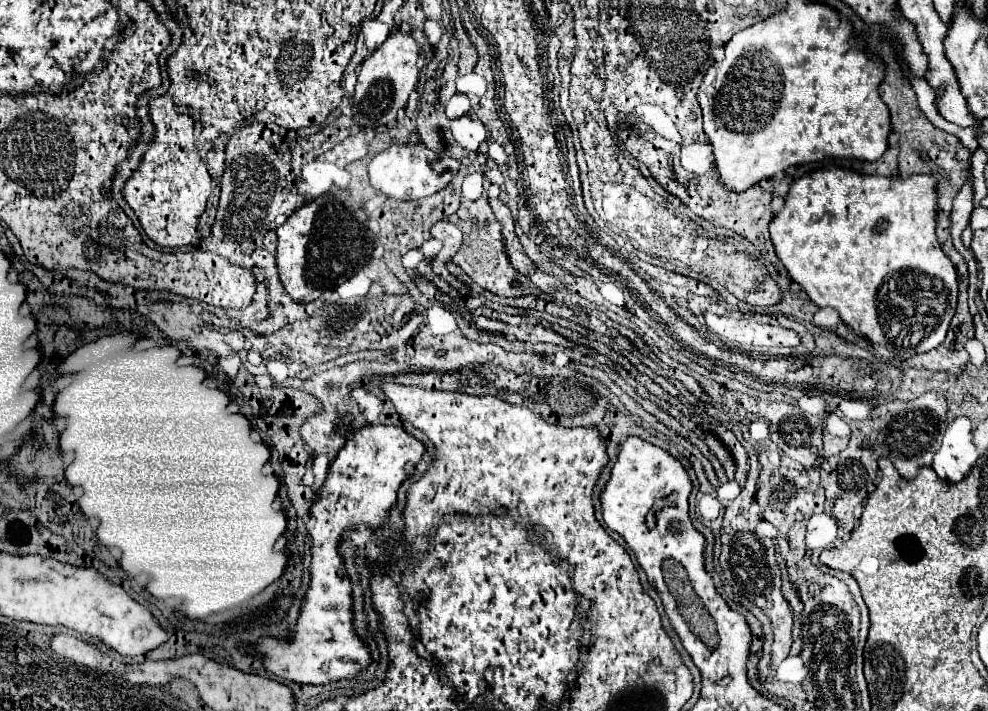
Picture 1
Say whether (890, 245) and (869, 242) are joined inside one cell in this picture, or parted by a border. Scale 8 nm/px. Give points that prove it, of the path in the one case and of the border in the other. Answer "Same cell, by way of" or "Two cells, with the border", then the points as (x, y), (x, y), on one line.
Same cell, by way of (877, 248)

